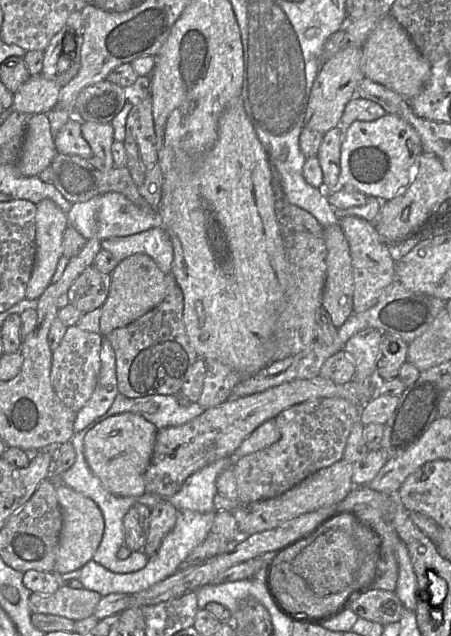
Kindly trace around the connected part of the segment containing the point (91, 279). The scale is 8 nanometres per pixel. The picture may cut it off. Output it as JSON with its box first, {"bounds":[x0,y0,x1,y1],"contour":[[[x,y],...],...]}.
{"bounds":[67,265,111,314],"contour":[[[94,265],[84,270],[67,291],[70,303],[82,314],[102,307],[108,297],[111,275],[97,270]]]}

